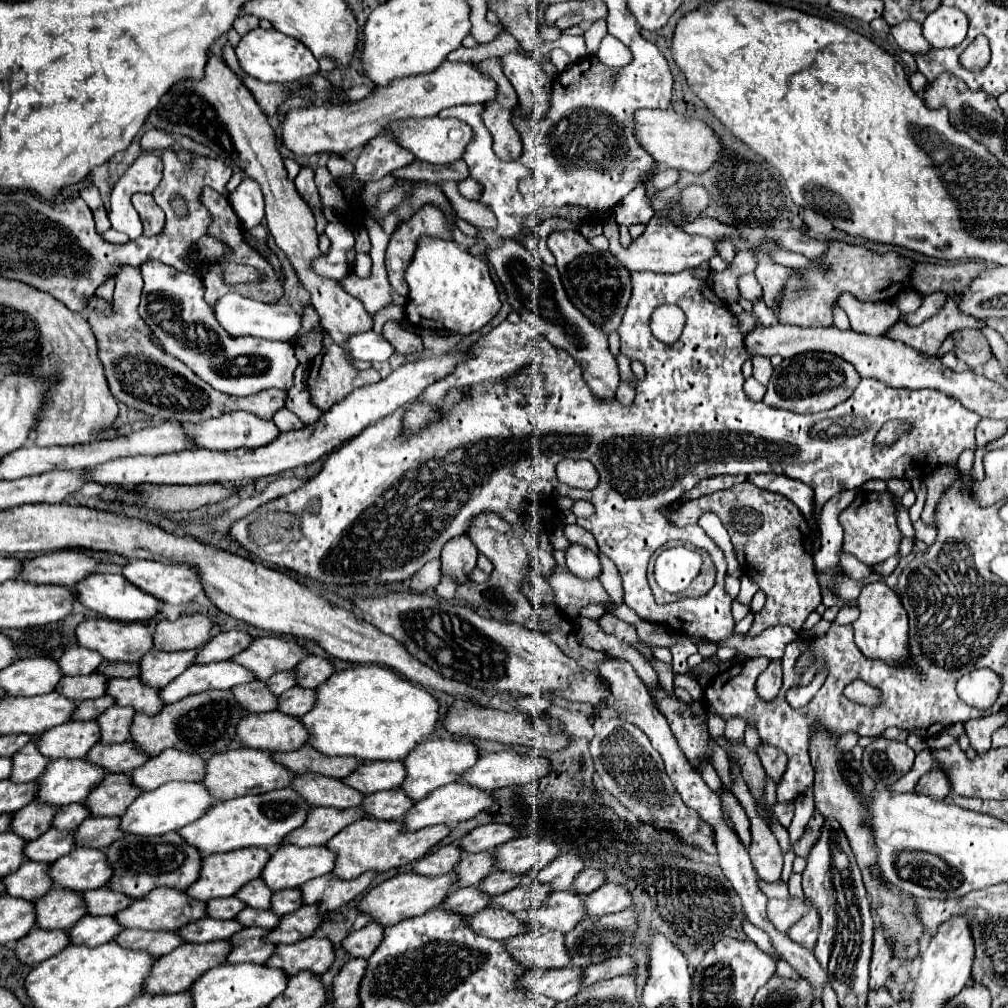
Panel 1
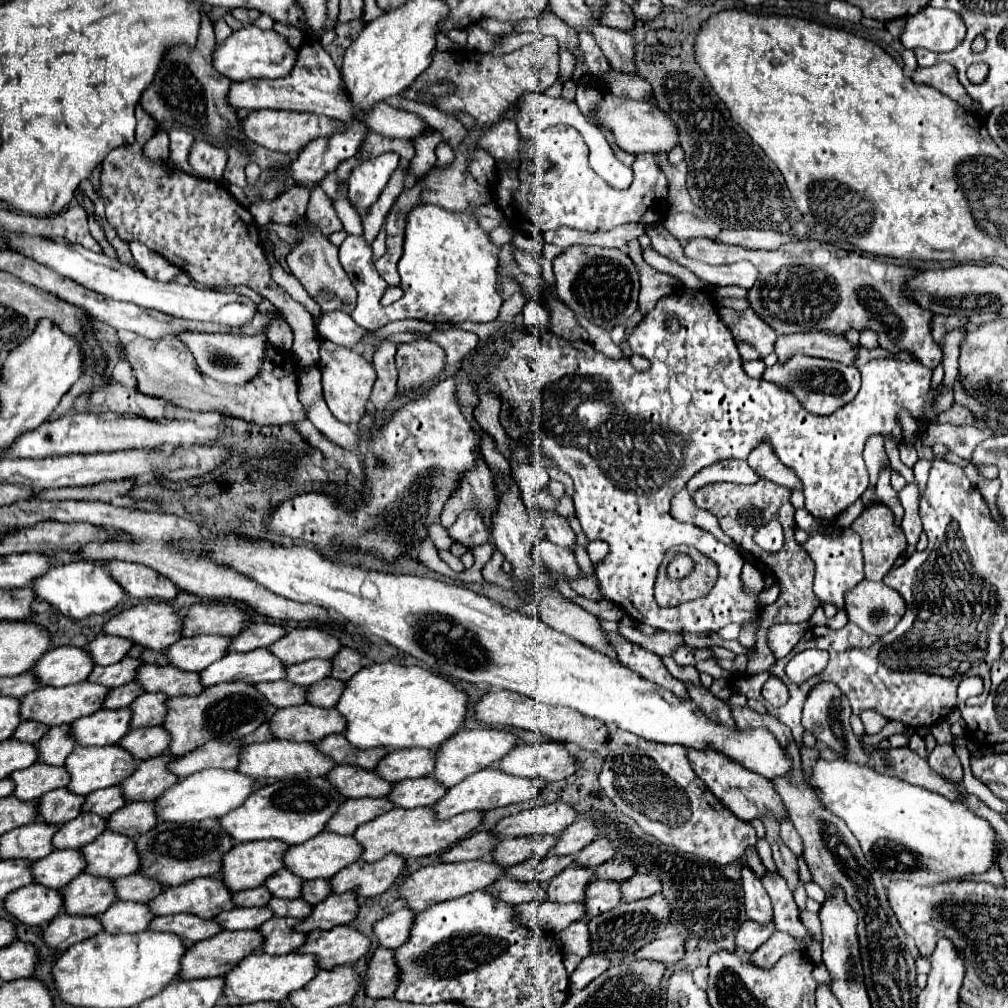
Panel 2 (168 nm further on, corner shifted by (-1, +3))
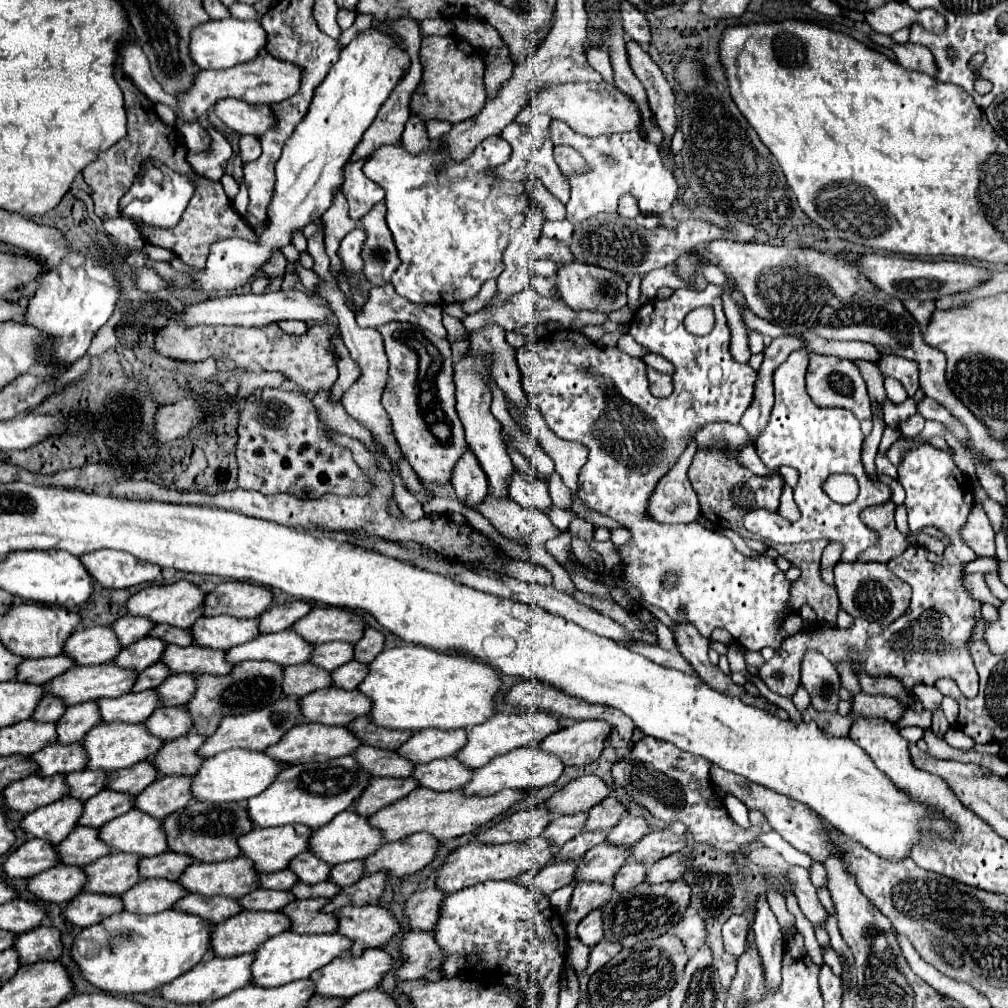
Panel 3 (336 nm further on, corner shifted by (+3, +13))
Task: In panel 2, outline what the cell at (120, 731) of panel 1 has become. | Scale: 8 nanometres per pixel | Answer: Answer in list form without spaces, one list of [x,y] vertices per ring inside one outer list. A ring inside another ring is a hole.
[[[162,692],[154,694],[142,694],[138,700],[132,702],[130,710],[132,714],[132,728],[142,728],[142,726],[160,726],[168,714],[168,696]]]

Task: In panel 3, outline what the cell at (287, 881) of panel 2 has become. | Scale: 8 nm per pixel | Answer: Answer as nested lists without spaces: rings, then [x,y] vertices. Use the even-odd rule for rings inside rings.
[[[302,852],[302,856],[296,856],[294,860],[290,860],[288,870],[298,876],[298,882],[316,884],[326,880],[326,872],[330,872],[330,866],[318,860],[316,856],[312,856],[310,852]]]

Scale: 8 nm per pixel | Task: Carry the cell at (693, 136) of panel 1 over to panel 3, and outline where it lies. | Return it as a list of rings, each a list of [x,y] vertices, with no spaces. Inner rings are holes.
[[[570,82],[570,84],[556,84],[544,86],[536,92],[530,100],[530,106],[536,114],[548,114],[556,120],[564,120],[574,128],[578,134],[584,136],[600,136],[600,134],[618,134],[642,128],[642,114],[634,98],[620,92],[608,82]]]

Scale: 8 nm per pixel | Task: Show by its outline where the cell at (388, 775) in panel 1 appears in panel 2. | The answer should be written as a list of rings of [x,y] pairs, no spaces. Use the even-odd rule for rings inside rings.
[[[394,750],[380,760],[376,772],[388,782],[400,782],[432,774],[434,764],[436,750]]]

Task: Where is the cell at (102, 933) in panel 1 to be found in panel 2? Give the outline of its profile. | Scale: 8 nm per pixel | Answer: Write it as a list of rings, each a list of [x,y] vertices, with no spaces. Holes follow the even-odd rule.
[[[118,900],[114,902],[102,916],[102,926],[110,934],[120,934],[120,932],[142,932],[148,928],[152,922],[154,914],[150,914],[148,904],[140,902],[126,902]]]

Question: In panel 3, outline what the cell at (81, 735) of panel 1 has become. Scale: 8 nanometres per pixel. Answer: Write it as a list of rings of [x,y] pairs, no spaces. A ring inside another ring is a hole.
[[[154,690],[138,692],[138,694],[124,694],[120,698],[100,698],[98,712],[100,720],[110,722],[124,722],[124,724],[142,724],[158,706],[158,696]]]

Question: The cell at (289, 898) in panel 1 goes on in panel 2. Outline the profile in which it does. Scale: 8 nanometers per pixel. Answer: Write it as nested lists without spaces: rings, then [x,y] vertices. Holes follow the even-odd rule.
[[[310,880],[304,884],[304,890],[302,890],[302,898],[310,904],[318,904],[322,902],[322,898],[328,898],[330,894],[332,894],[330,880]]]

